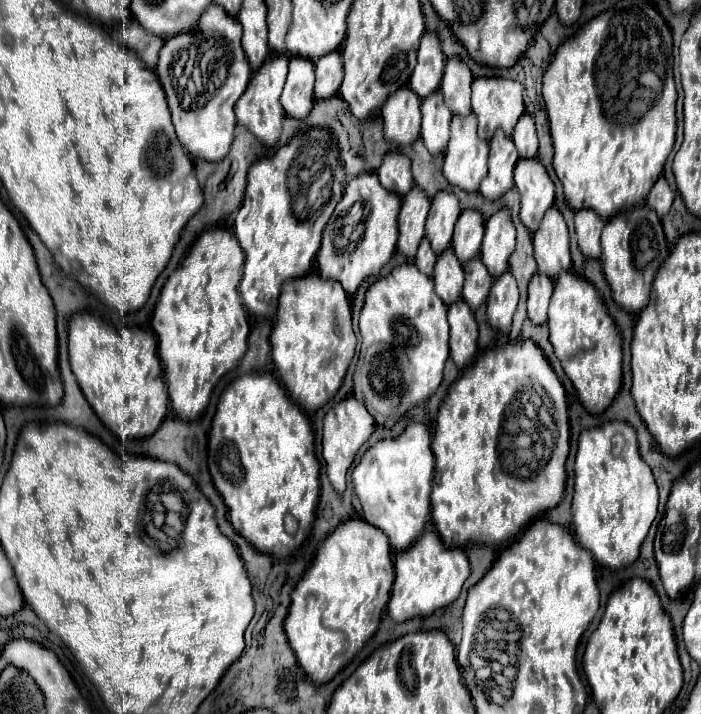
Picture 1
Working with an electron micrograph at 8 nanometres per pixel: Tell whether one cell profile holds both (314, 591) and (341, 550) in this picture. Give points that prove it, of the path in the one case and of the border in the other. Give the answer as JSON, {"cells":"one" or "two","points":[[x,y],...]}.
{"cells":"one","points":[[318,569]]}

